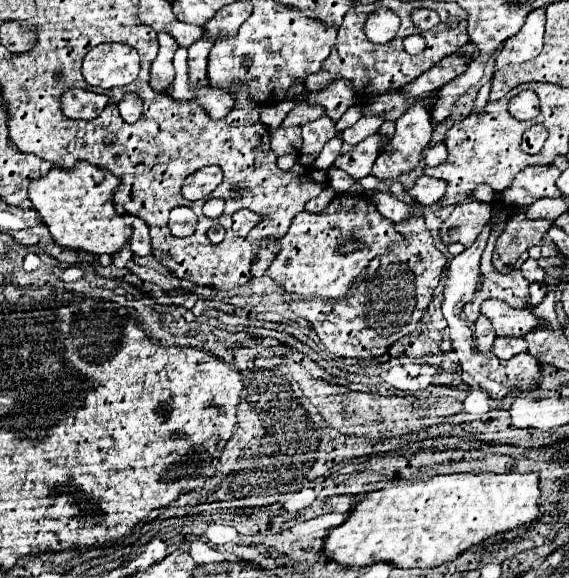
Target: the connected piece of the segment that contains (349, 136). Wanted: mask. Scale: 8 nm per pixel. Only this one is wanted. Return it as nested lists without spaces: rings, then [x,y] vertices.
[[[362,116],[352,128],[344,130],[342,140],[346,140],[346,144],[350,144],[350,146],[356,146],[356,144],[362,142],[364,138],[376,134],[376,130],[380,128],[382,122],[384,122],[382,116]]]

